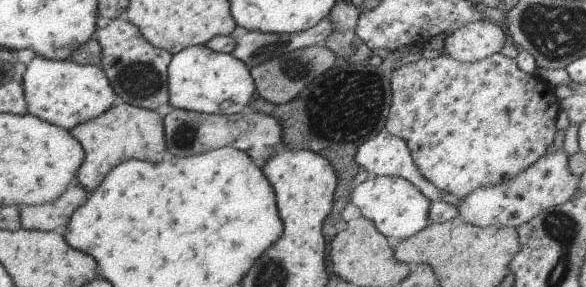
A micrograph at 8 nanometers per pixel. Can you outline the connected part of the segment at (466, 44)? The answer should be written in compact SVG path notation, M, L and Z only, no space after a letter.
M481 18L477 21L469 21L454 31L447 34L444 40L444 48L441 54L447 54L452 59L466 63L472 63L499 53L501 47L507 44L505 34L501 28L489 19Z

